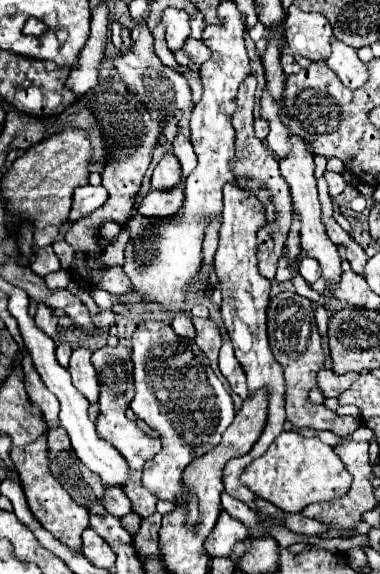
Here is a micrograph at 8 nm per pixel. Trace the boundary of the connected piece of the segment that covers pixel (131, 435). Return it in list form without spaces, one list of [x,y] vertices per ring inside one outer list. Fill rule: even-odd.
[[[121,344],[119,346],[103,346],[93,352],[91,364],[95,366],[97,380],[99,380],[99,416],[97,416],[99,438],[107,440],[113,448],[117,448],[125,456],[127,466],[131,468],[131,480],[127,480],[127,484],[123,486],[123,492],[131,500],[131,506],[135,512],[139,512],[143,518],[151,516],[155,512],[157,498],[151,492],[147,492],[147,488],[143,488],[141,472],[143,472],[143,464],[147,460],[151,460],[161,450],[161,442],[157,438],[147,436],[135,422],[131,422],[125,416],[125,410],[129,408],[129,404],[135,396],[135,386],[131,380],[131,372],[133,372],[131,350]]]

